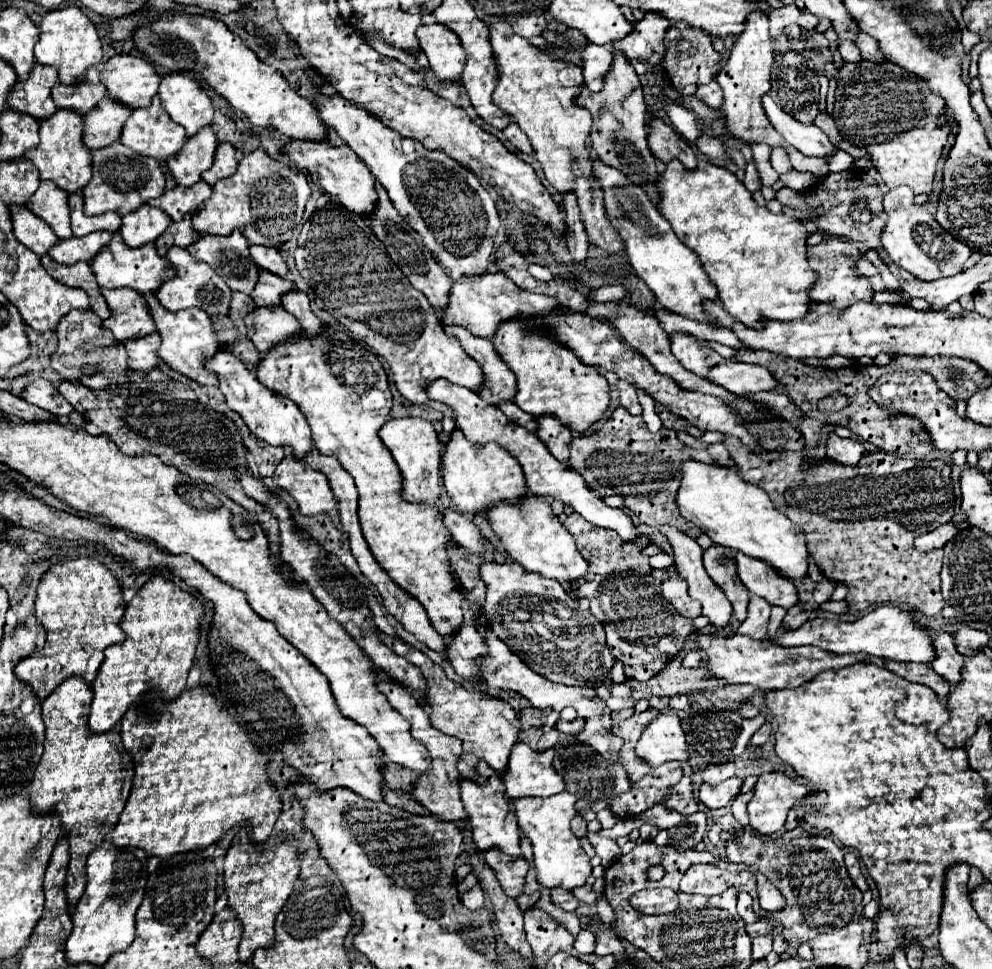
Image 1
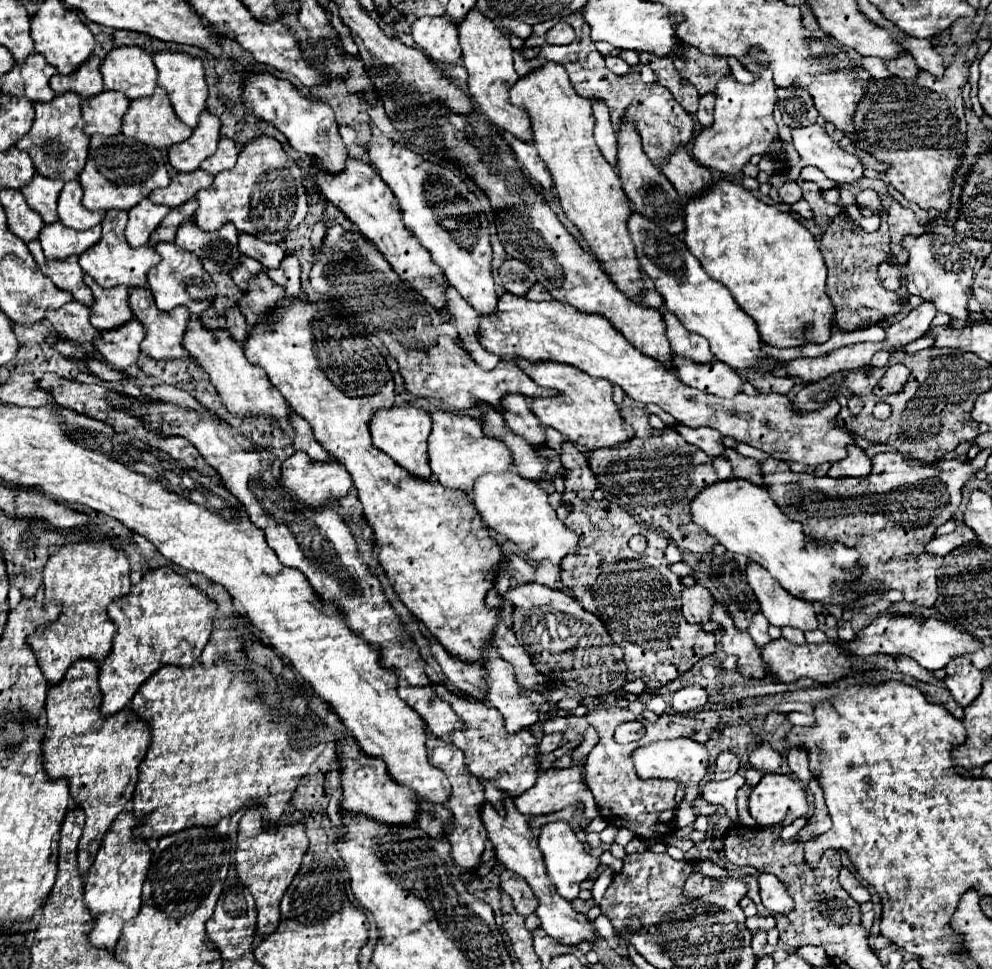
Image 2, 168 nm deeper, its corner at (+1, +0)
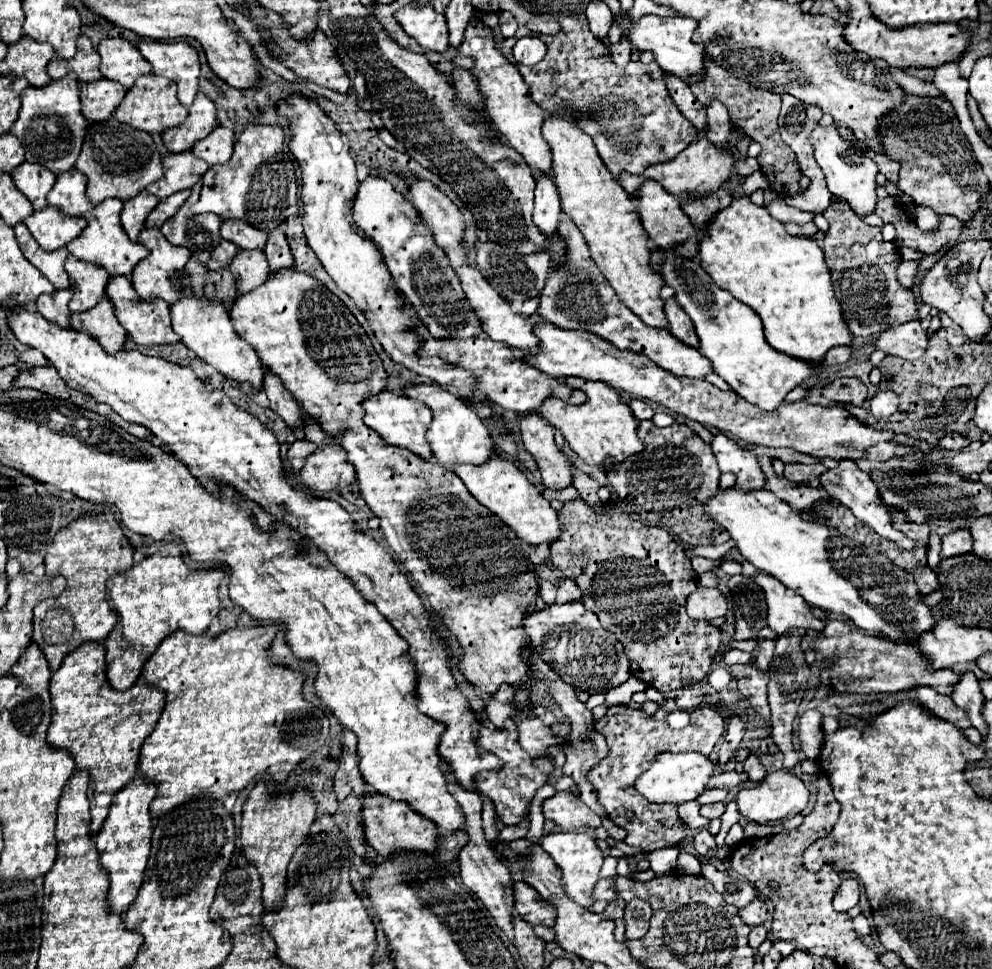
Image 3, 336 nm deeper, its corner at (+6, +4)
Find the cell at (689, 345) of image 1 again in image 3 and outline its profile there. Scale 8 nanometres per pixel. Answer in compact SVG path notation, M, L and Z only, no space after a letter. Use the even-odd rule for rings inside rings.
M668 299L664 305L664 311L670 321L670 333L674 337L680 337L682 343L686 343L690 347L698 347L698 337L696 337L694 325L692 325L690 317L680 309L680 305L676 305L674 299Z

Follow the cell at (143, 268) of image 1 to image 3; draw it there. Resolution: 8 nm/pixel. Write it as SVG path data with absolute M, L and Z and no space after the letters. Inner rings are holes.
M108 199L108 201L102 201L100 205L96 205L92 211L88 211L84 215L84 219L88 221L86 229L80 233L80 237L76 237L76 241L70 241L66 245L66 249L78 259L102 265L110 275L130 277L130 273L138 265L138 261L142 261L148 255L148 249L144 249L144 245L128 239L128 235L124 233L122 225L120 225L120 209L122 209L122 201L116 201L116 199Z

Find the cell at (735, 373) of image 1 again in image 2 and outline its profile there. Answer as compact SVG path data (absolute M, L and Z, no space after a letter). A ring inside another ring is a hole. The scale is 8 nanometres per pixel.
M673 357L673 367L685 385L719 397L735 397L743 391L745 385L735 369L729 369L729 365L717 359L709 363L693 363L681 357Z

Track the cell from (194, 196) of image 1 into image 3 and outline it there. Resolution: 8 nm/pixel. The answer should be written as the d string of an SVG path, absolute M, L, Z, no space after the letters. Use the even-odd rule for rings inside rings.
M192 151L190 153L170 153L162 159L164 163L164 177L160 181L154 181L146 187L148 193L156 195L158 199L170 197L182 189L190 189L196 181L202 179L202 175L208 171L208 163L200 161Z

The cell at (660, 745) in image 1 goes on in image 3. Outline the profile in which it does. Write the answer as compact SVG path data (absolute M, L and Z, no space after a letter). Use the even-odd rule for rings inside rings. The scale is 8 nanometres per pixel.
M662 753L658 755L650 769L646 773L642 773L636 781L636 791L642 793L648 801L652 803L686 803L686 801L694 801L698 799L704 791L706 791L706 783L714 773L714 765L706 755L700 753Z

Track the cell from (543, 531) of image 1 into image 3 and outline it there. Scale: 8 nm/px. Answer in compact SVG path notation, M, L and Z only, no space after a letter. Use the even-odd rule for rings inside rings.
M494 453L492 457L488 457L486 463L480 463L480 465L460 463L460 465L454 465L452 471L464 481L468 491L484 507L488 507L494 515L498 515L522 541L540 545L544 541L550 543L562 533L558 513L552 509L550 501L542 497L538 487L534 487L510 459L504 459Z

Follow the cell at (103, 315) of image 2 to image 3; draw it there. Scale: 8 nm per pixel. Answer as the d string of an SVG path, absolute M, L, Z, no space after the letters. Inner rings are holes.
M68 255L66 271L74 289L70 311L86 311L94 307L102 297L106 297L106 283L110 277L104 273L104 269L100 269L100 265L92 265Z

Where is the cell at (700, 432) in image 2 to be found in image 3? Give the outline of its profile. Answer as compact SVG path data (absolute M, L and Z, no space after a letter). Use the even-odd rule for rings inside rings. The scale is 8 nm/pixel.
M714 435L712 451L718 459L720 471L722 473L730 471L738 477L736 487L740 487L744 491L764 489L766 477L760 469L760 463L758 463L756 455L752 455L750 451L744 451L736 441L732 441L726 435Z

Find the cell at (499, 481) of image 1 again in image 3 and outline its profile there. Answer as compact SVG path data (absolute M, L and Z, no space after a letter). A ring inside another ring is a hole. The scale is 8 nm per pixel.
M418 383L418 385L410 385L404 395L424 401L432 409L434 419L428 427L426 439L440 465L446 465L446 467L452 467L456 463L480 465L492 455L494 447L492 447L492 435L490 435L488 427L482 423L482 419L476 415L476 411L470 409L470 405L466 405L456 395L452 395L448 389L444 389L436 383Z

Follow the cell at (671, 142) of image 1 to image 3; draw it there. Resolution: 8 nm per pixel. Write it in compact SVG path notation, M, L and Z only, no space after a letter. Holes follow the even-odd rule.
M718 189L716 193L702 199L684 199L682 209L690 217L690 221L700 231L704 231L704 225L708 225L712 213L716 213L718 209L726 209L730 203L732 203L732 195L726 189Z

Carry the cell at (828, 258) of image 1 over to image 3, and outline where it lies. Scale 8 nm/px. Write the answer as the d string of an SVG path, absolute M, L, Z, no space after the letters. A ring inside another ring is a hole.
M834 199L822 215L830 223L824 237L824 255L850 331L862 339L876 339L892 325L920 319L914 291L896 281L896 265L902 261L896 243L884 241L880 227L866 225L844 201Z

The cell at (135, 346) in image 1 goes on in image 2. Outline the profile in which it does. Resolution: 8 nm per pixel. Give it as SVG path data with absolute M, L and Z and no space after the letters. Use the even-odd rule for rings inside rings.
M133 319L121 325L119 329L103 331L103 337L101 341L95 341L95 347L109 365L113 365L119 371L125 371L137 363L141 353L139 345L143 337L145 337L145 327L137 319Z

